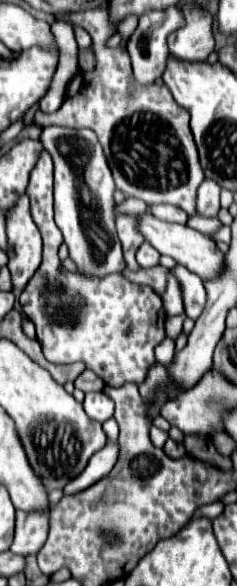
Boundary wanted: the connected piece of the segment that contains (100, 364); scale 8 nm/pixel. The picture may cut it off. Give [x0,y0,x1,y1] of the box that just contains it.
[19,149,167,387]

